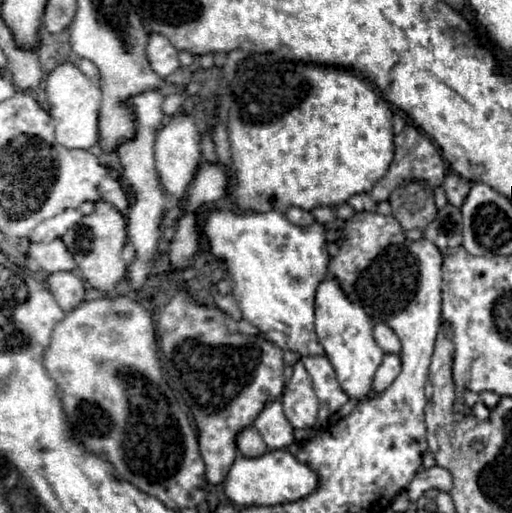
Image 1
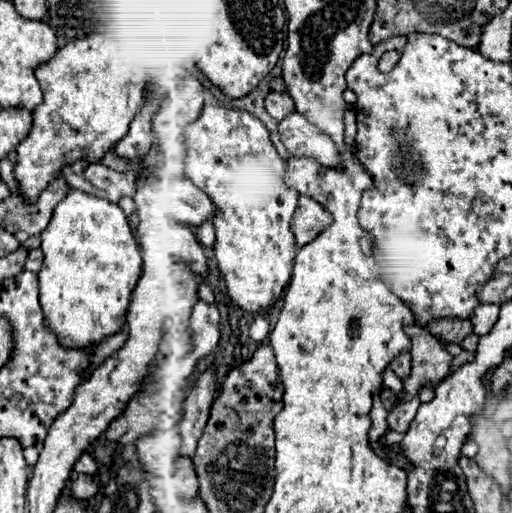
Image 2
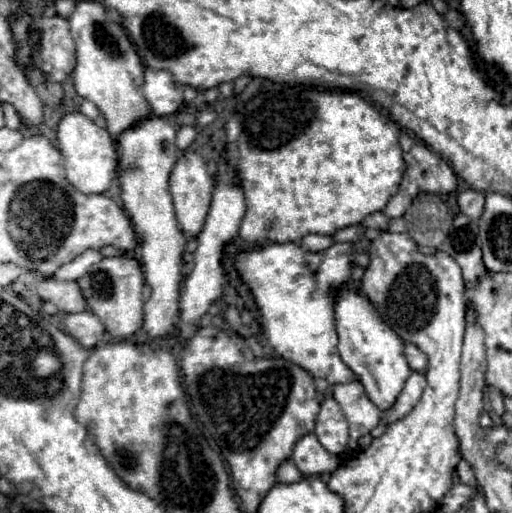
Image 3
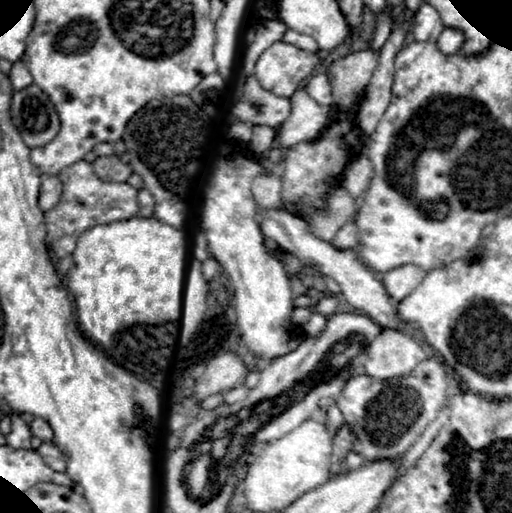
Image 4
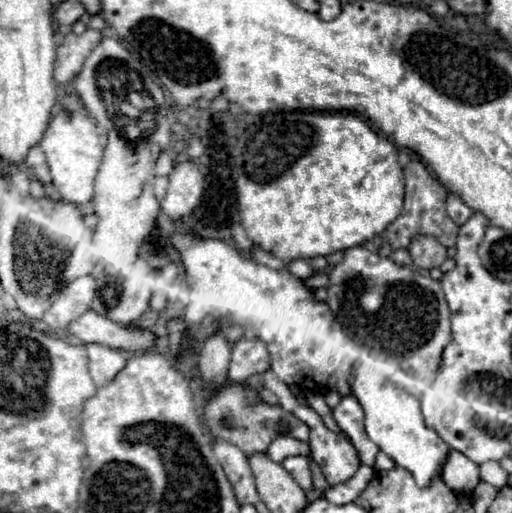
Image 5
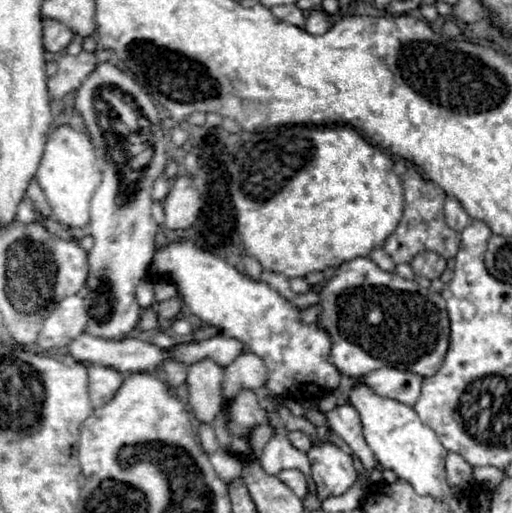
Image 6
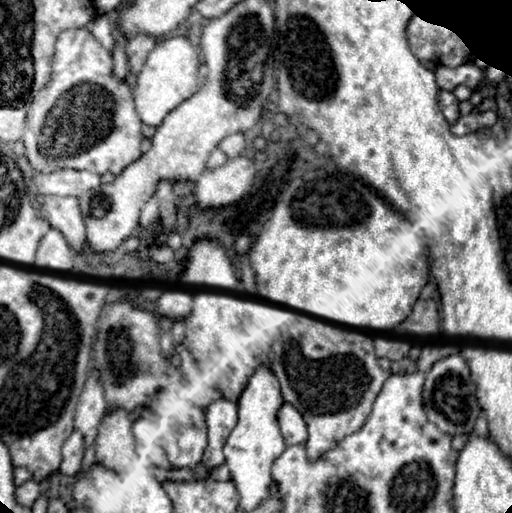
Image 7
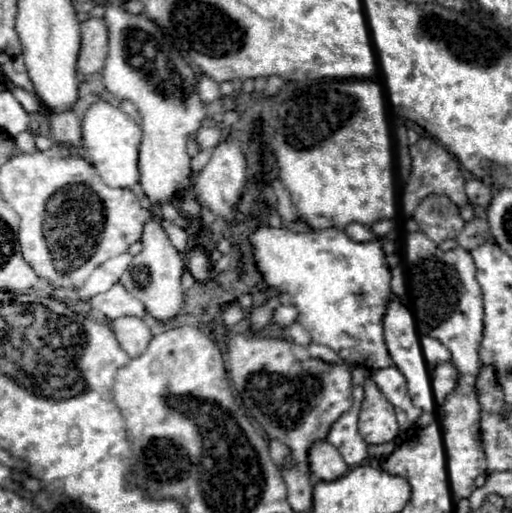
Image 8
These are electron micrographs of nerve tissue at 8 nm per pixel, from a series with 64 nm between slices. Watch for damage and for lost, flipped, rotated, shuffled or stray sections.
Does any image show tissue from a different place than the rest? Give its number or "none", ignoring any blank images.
2

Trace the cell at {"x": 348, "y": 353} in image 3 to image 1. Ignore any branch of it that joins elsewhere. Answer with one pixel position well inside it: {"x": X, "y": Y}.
{"x": 344, "y": 332}

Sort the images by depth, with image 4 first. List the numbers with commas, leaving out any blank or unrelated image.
4, 6, 5, 7, 8, 1, 3

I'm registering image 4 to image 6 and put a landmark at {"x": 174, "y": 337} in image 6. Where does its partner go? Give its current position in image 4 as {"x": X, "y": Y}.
{"x": 317, "y": 274}

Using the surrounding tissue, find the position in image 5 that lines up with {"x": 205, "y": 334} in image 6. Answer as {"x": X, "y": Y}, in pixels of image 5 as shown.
{"x": 214, "y": 319}

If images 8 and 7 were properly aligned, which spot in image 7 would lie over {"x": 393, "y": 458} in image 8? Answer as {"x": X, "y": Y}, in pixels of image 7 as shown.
{"x": 173, "y": 480}

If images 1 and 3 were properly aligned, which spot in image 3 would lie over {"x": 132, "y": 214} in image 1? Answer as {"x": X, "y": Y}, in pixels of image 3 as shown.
{"x": 149, "y": 253}

